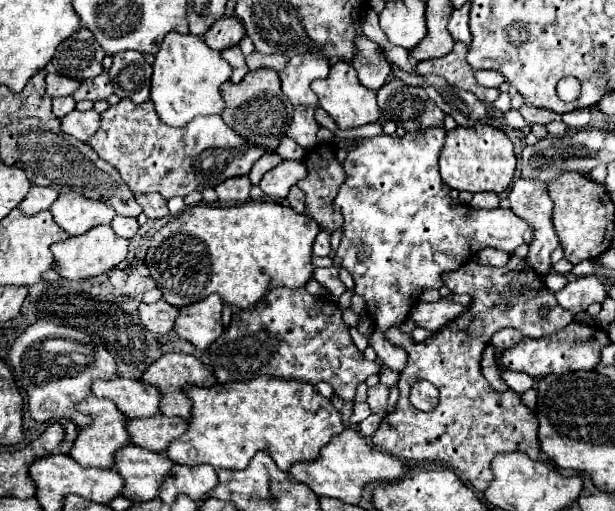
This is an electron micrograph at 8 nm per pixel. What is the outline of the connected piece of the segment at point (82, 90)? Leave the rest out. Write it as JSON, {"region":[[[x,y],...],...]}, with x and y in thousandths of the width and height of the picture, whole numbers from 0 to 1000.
{"region":[[[166,141],[159,153],[150,153],[150,157],[137,157],[130,160],[130,172],[117,184],[117,192],[124,200],[130,196],[172,196],[179,184],[182,184],[182,164],[179,164],[179,153],[172,141]]]}

